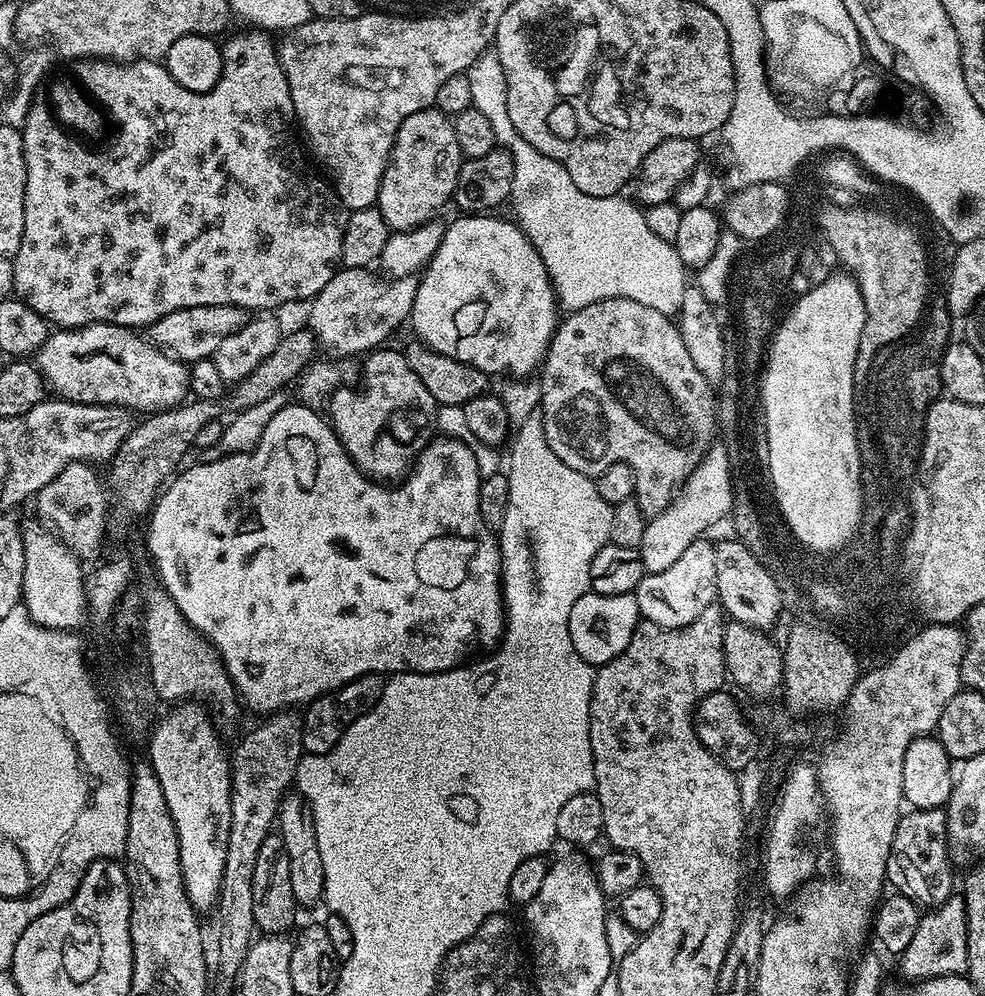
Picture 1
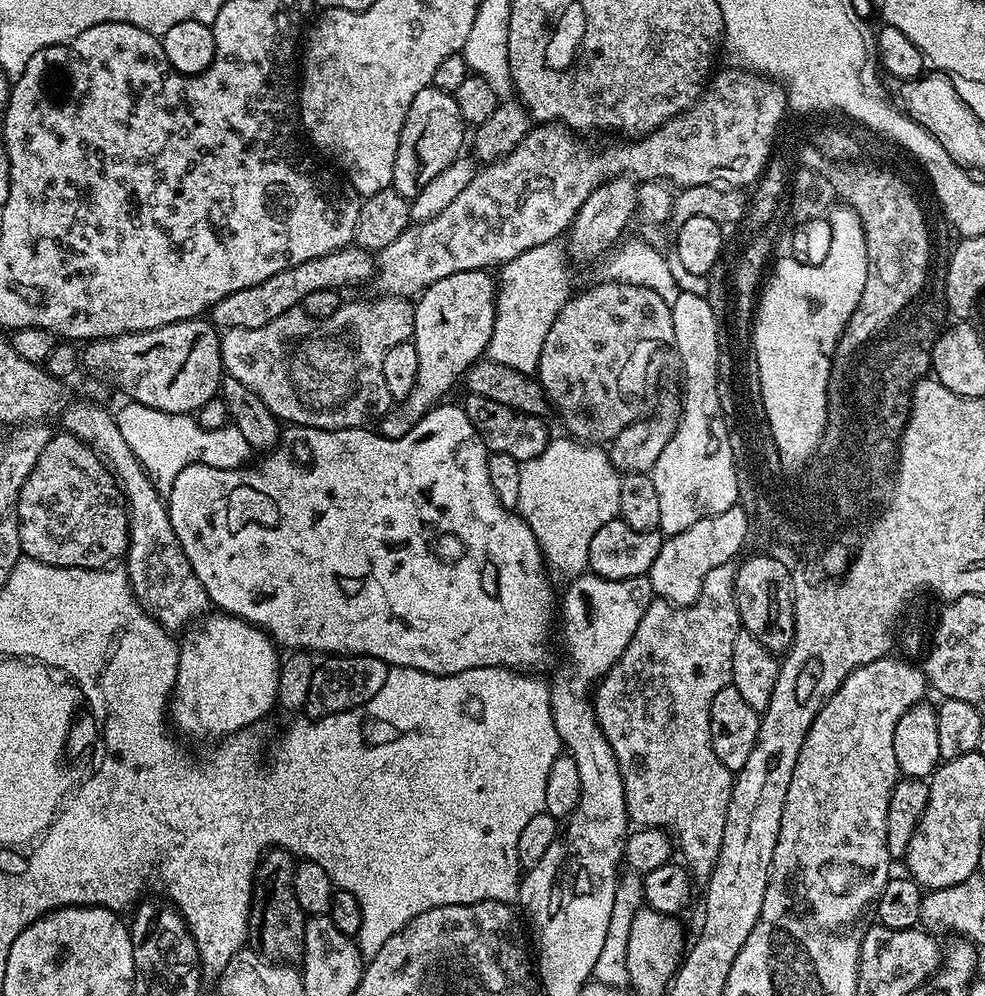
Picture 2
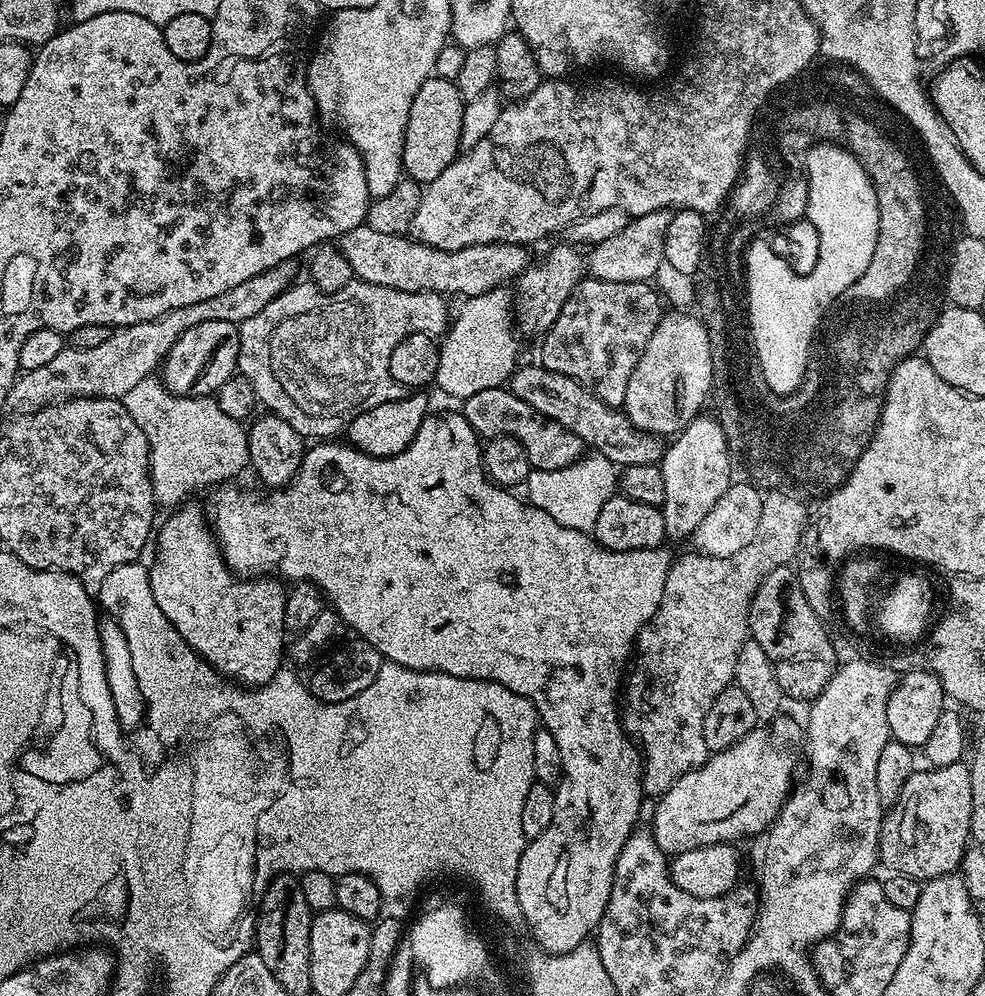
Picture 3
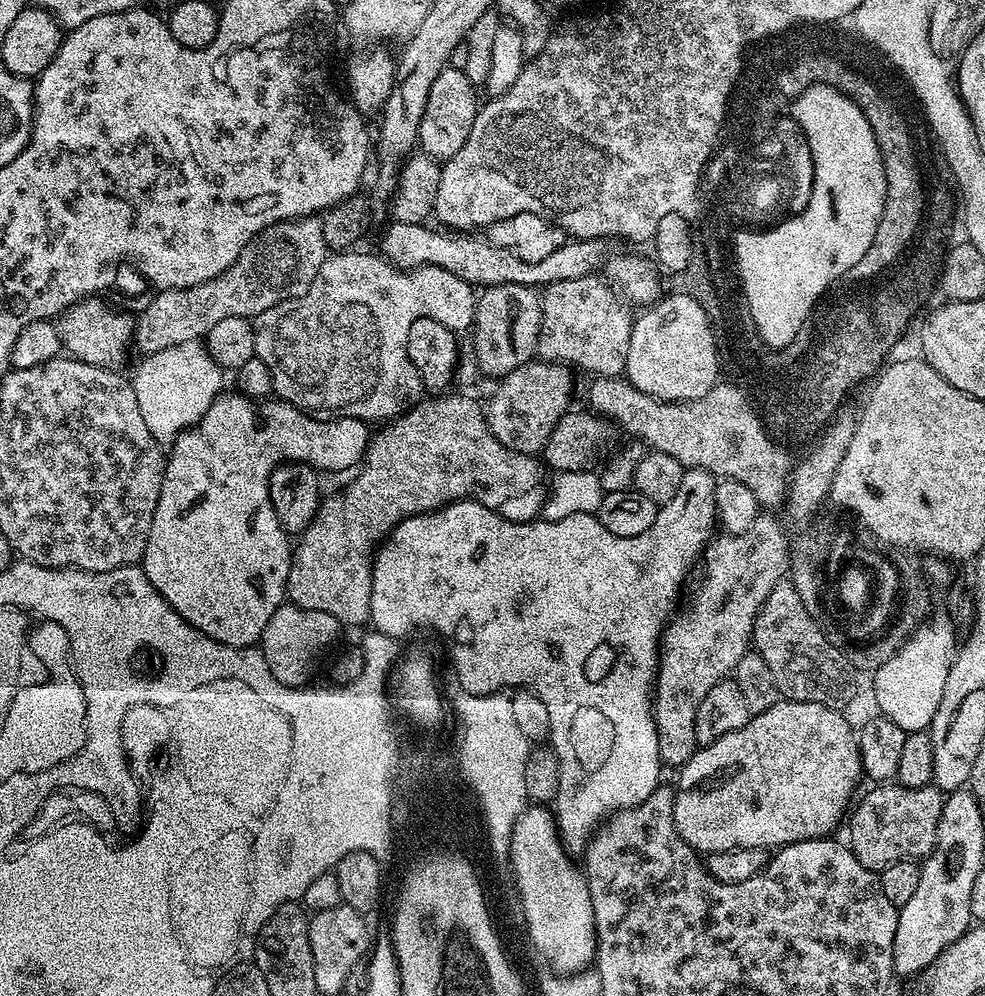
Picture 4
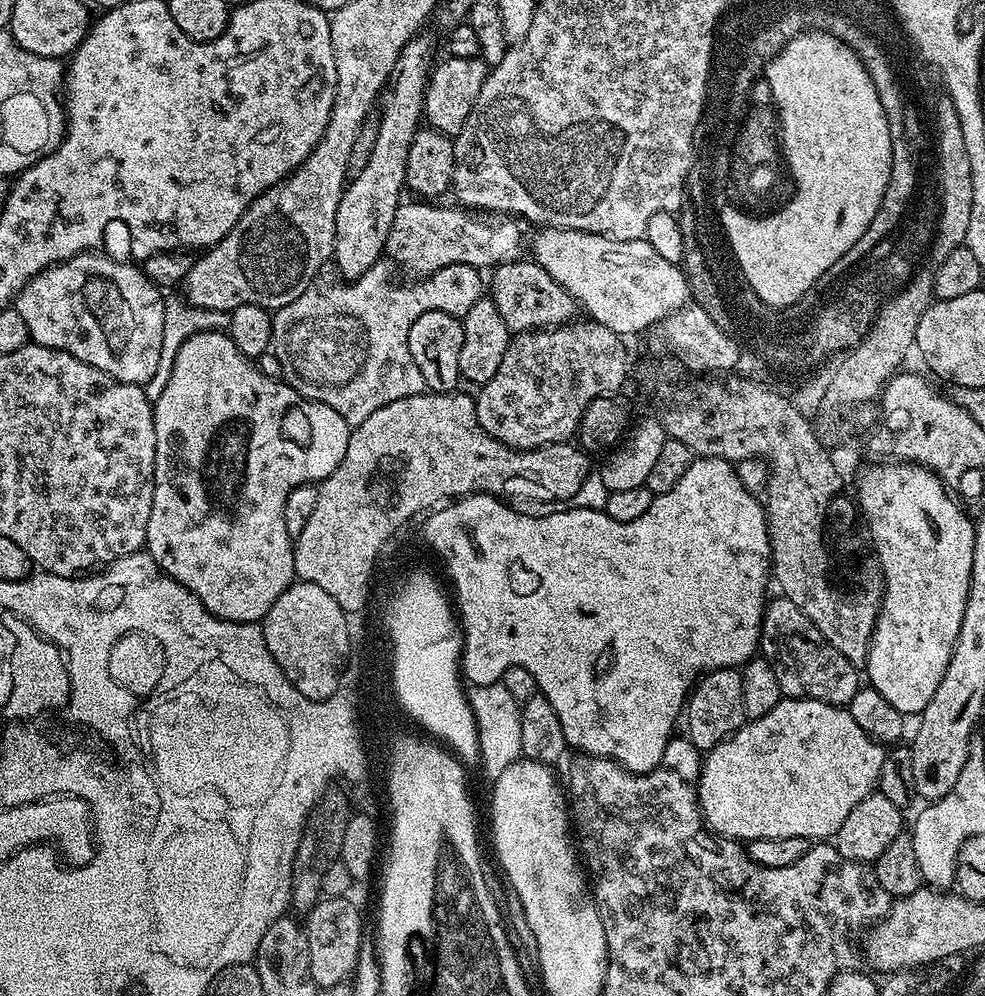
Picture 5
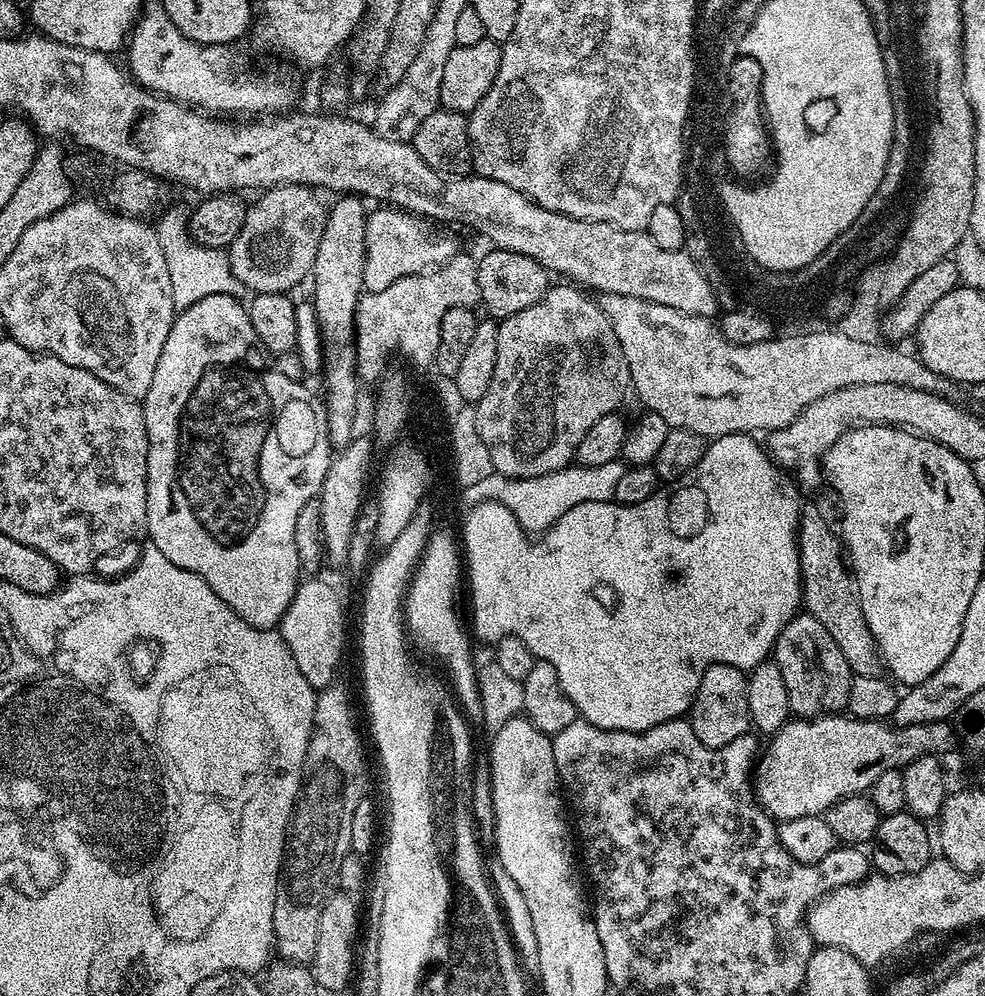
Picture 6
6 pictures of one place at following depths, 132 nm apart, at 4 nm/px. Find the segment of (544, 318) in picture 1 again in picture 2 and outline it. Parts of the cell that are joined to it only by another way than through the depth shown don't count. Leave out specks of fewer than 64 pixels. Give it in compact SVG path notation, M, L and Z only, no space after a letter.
M487 271L478 272L459 272L458 274L450 274L450 278L442 278L438 282L434 282L428 288L420 293L414 304L414 343L418 350L418 358L420 359L420 369L418 370L418 378L414 390L410 390L410 394L406 399L399 401L398 406L393 407L379 421L378 431L380 435L387 440L397 440L403 436L409 435L413 426L428 413L429 410L435 408L437 404L445 399L444 396L456 384L456 379L463 377L468 369L481 359L487 353L488 343L492 337L492 327L494 326L494 318L496 317L495 295L498 291L497 285L494 283Z

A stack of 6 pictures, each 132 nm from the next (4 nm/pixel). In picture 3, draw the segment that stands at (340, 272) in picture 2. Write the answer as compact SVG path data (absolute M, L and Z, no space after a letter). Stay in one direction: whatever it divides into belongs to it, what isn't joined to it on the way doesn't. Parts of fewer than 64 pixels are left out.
M365 222L354 230L339 237L338 247L346 262L352 267L352 275L357 280L365 280L374 286L390 286L394 290L407 292L438 292L449 297L467 298L483 292L491 292L515 281L530 267L529 249L522 244L483 244L482 246L466 246L462 250L438 250L434 246L426 246L421 240L409 238L407 235L381 234L378 230L370 230Z

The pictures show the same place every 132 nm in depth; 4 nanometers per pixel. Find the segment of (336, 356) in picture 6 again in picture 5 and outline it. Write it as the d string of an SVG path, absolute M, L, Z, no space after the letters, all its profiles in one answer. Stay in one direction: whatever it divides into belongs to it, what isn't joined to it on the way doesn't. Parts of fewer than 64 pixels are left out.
M415 35L398 54L394 75L388 80L382 96L384 109L378 117L380 129L378 138L374 138L370 162L366 162L362 174L347 181L338 202L336 244L331 259L335 271L347 281L366 274L366 270L373 268L385 255L384 243L394 224L394 214L402 203L400 195L406 192L406 160L414 134L422 126L424 91L434 67L432 40L424 35Z

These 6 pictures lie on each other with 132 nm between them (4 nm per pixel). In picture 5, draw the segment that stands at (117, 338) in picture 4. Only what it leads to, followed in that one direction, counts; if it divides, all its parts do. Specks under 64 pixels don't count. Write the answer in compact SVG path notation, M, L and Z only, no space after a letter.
M93 250L90 252L80 252L74 258L64 260L60 264L53 264L51 268L47 268L46 271L38 273L33 280L28 281L24 291L21 292L14 301L14 307L18 310L18 314L22 314L22 318L26 322L26 330L28 331L31 343L41 344L47 348L57 348L66 354L74 354L74 358L78 358L82 362L86 362L90 366L94 366L98 370L110 374L115 380L121 380L127 384L147 386L158 370L158 362L162 362L162 338L164 337L166 296L165 293L157 287L151 275L149 275L145 269L143 272L142 269L135 268L133 264L132 262L120 263L111 260L103 251Z

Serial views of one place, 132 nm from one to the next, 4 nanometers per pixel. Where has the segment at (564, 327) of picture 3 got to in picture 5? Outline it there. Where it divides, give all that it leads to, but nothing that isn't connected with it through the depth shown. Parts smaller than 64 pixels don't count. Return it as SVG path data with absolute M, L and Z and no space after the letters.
M521 258L514 262L497 264L491 276L490 298L494 306L498 306L498 314L502 314L502 322L506 322L509 333L555 328L569 323L577 315L575 298L561 284L554 282L554 278L550 278L550 274L546 274L546 270L542 270L535 259Z

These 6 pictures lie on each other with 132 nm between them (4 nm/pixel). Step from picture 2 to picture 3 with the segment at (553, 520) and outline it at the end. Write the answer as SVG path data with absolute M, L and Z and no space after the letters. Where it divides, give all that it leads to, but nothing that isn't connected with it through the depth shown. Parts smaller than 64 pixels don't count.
M588 454L564 469L529 472L527 488L527 503L533 504L538 510L546 510L546 514L550 514L550 518L562 526L588 532L594 522L598 522L598 514L604 503L617 491L618 468L604 456Z

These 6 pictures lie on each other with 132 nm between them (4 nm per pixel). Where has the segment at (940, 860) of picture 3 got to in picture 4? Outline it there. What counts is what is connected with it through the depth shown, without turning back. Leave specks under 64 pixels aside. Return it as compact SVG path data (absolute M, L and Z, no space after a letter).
M880 782L862 796L855 801L847 821L849 824L846 837L862 866L879 874L899 860L919 861L936 848L938 822L945 797L945 793L939 788L907 788L899 782Z

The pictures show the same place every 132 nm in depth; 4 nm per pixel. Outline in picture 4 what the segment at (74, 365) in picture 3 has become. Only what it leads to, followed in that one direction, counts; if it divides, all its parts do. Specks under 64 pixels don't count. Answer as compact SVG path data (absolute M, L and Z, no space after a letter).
M317 217L277 221L252 239L234 266L216 278L198 286L157 291L144 313L135 317L135 351L153 356L175 344L207 337L209 330L225 318L255 318L282 301L295 300L306 294L327 257L328 249Z

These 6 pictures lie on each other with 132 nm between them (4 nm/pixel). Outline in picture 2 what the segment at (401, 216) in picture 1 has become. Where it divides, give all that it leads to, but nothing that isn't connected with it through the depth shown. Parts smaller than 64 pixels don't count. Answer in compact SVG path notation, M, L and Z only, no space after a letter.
M433 86L418 90L414 102L410 102L410 114L406 114L406 122L402 126L402 134L398 142L398 158L394 158L392 187L396 192L411 198L417 196L426 186L430 186L430 182L434 182L434 178L438 178L438 174L442 174L446 166L450 166L462 155L463 148L460 147L466 144L464 131L466 125L462 118L462 110L458 110L458 102L453 93L444 92Z

